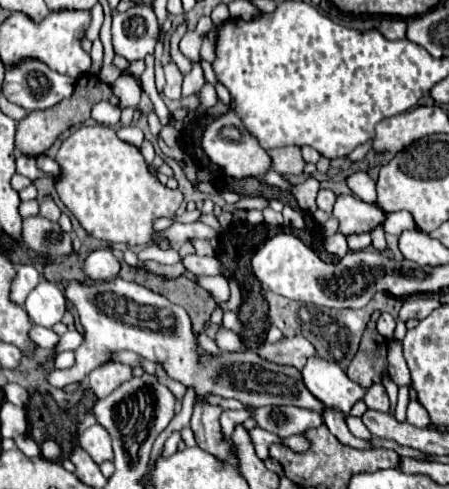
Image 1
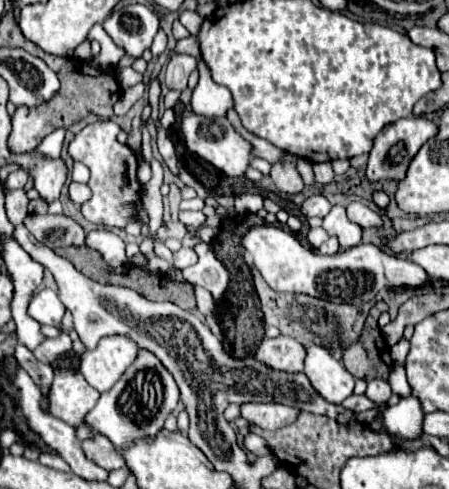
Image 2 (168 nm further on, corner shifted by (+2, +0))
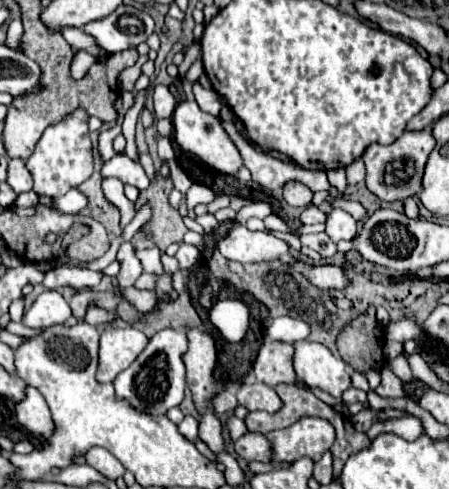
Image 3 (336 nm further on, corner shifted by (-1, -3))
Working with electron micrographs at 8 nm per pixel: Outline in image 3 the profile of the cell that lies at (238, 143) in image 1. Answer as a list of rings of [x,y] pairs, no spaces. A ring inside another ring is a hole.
[[[184,100],[182,104],[178,104],[178,108],[172,114],[172,126],[174,126],[174,140],[182,150],[196,154],[208,166],[212,166],[214,170],[218,170],[222,174],[236,174],[240,170],[242,158],[240,158],[238,148],[228,138],[220,120],[206,114],[204,110],[200,110],[196,100]]]

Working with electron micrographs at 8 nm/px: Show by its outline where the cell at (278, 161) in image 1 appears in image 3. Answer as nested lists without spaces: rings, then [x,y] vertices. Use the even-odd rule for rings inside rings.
[[[288,182],[284,186],[284,200],[290,204],[290,206],[308,206],[312,202],[312,190],[306,188],[304,184],[300,182]]]

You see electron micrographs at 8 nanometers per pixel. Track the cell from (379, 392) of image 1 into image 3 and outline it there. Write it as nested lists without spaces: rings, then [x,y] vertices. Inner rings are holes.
[[[384,366],[380,370],[380,386],[376,388],[376,394],[380,394],[382,398],[406,398],[406,392],[404,392],[404,384],[402,380],[390,370],[390,366]]]

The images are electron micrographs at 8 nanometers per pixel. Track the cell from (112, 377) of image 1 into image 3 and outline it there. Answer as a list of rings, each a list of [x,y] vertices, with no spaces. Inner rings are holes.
[[[134,326],[126,328],[106,328],[100,336],[100,364],[98,380],[112,382],[116,374],[126,370],[138,354],[146,348],[148,338]]]

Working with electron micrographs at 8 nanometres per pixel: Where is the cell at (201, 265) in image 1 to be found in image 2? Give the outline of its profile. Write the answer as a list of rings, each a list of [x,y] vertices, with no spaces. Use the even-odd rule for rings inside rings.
[[[181,247],[181,249],[173,255],[173,267],[177,267],[177,269],[185,269],[185,267],[189,267],[189,265],[193,265],[193,263],[197,263],[197,253],[195,253],[193,249]]]

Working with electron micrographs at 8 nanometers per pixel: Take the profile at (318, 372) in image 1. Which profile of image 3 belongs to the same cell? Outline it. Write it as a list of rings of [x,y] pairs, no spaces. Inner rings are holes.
[[[294,342],[292,362],[298,380],[304,380],[312,388],[320,388],[334,398],[340,398],[342,392],[350,388],[346,362],[318,342]]]

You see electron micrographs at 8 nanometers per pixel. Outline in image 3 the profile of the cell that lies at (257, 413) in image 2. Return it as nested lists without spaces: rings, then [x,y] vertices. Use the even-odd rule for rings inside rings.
[[[250,378],[240,382],[236,396],[238,396],[238,404],[246,406],[248,410],[264,410],[274,414],[274,410],[282,406],[282,400],[278,398],[272,386],[264,382],[250,382]]]

